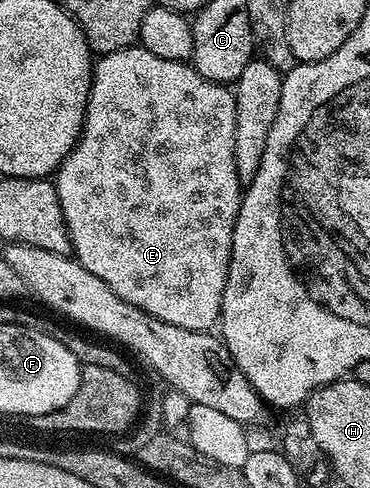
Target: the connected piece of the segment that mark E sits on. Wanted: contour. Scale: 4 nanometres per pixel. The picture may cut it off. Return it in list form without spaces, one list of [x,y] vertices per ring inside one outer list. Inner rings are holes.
[[[140,45],[116,49],[101,56],[92,67],[82,136],[70,150],[70,156],[58,168],[56,186],[60,209],[70,234],[73,258],[84,265],[88,273],[96,273],[96,277],[100,277],[100,281],[104,281],[104,285],[116,293],[116,297],[160,321],[168,321],[168,325],[180,325],[180,329],[210,331],[213,323],[215,326],[219,322],[224,285],[228,281],[232,233],[244,194],[244,185],[236,173],[236,101],[229,86],[208,81],[208,77],[200,77],[189,62],[164,61],[164,57],[156,57],[156,53],[148,53],[148,49]]]

